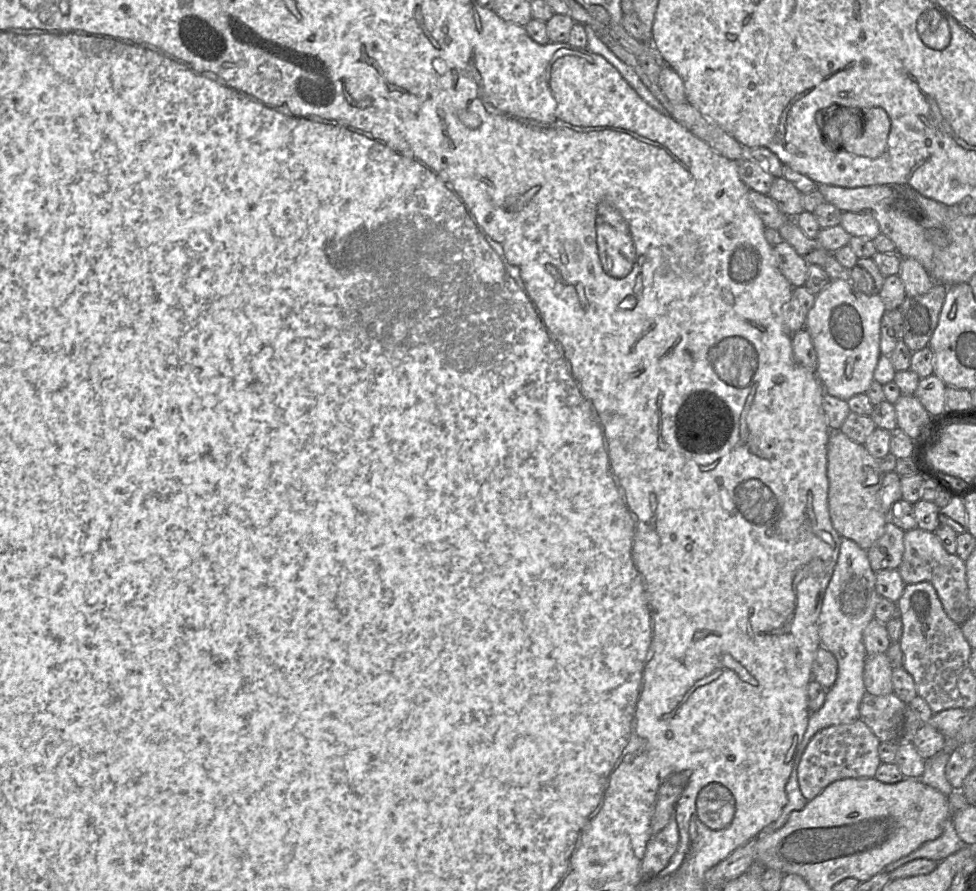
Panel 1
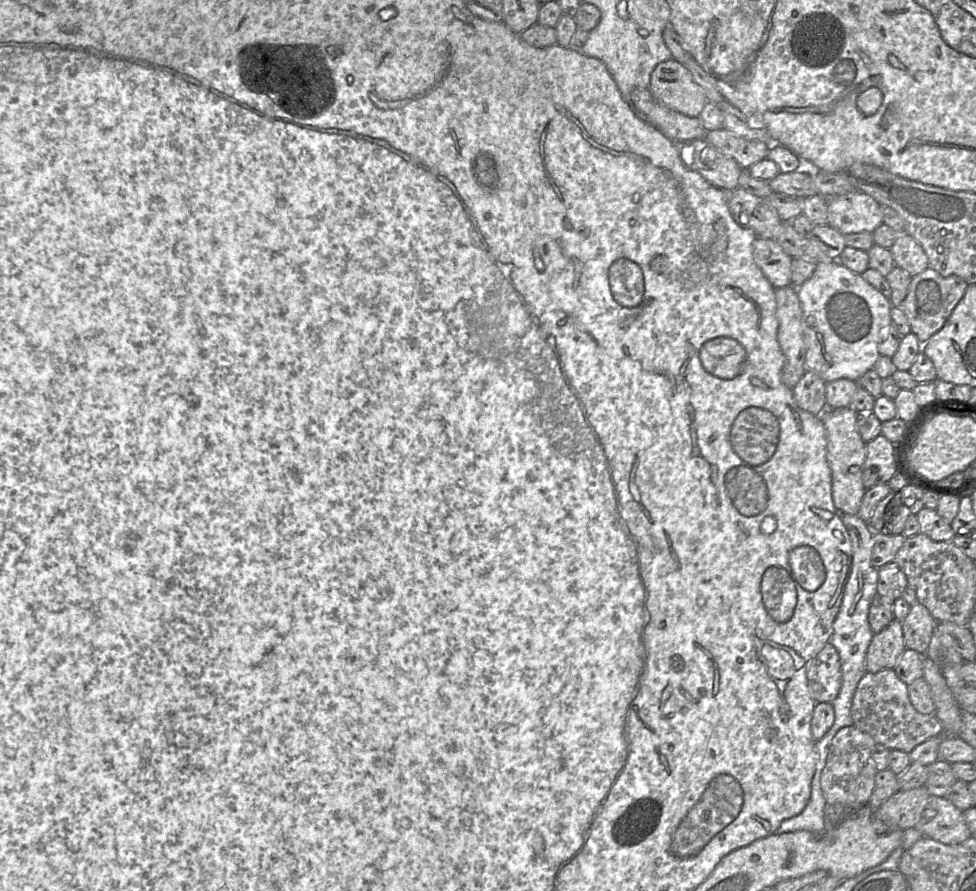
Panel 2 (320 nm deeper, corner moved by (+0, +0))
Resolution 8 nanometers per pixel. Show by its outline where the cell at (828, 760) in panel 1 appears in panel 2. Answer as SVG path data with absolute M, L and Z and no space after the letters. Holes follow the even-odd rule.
M851 725L841 728L830 744L826 764L820 782L826 801L830 806L858 809L873 800L877 769L873 760L875 740L867 733Z

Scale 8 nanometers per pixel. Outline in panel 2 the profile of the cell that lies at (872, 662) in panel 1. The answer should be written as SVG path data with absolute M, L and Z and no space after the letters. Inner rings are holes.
M894 619L882 631L873 635L866 654L867 672L893 669L905 649L902 622Z

